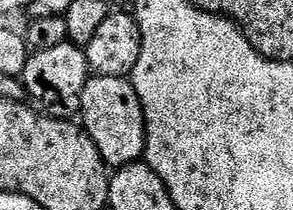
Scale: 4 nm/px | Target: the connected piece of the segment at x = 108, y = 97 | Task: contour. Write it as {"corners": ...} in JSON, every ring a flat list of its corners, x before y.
{"corners":[[91,76,83,91,83,107,80,112,83,128,91,135,106,165,121,169,137,164,147,152,148,132,145,123,144,104,137,88,125,77]]}

